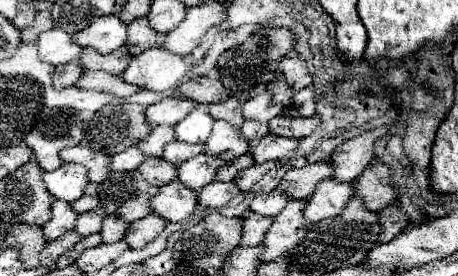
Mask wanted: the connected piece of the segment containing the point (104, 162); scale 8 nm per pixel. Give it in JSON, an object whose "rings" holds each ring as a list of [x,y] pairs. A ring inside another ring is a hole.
{"rings":[[[70,147],[62,149],[60,157],[66,163],[80,163],[88,169],[90,183],[102,183],[110,175],[110,155],[102,151],[92,151],[90,147]]]}

